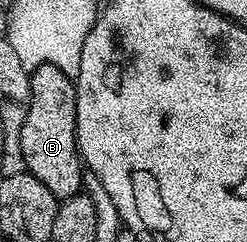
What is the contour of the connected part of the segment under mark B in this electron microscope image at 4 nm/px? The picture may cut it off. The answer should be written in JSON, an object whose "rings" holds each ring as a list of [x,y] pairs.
{"rings":[[[39,66],[29,77],[31,94],[25,108],[19,146],[23,150],[25,171],[30,172],[57,201],[82,191],[83,161],[77,151],[77,85],[74,77],[63,74],[59,66]]]}

